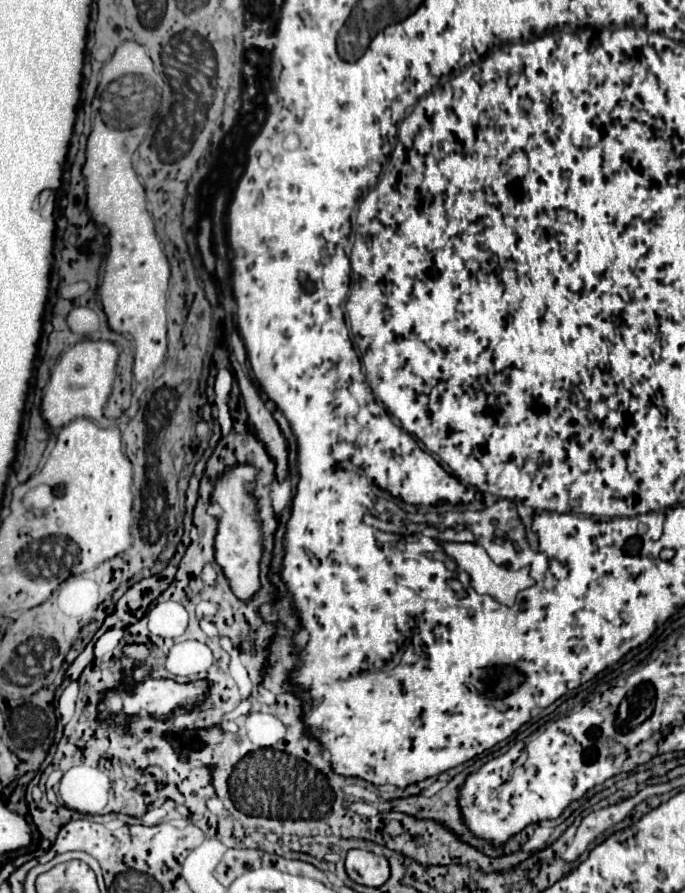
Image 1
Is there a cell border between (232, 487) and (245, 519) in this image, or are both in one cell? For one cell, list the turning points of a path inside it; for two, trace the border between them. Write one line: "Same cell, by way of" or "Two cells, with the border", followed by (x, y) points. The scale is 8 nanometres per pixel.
Same cell, by way of (237, 503)

